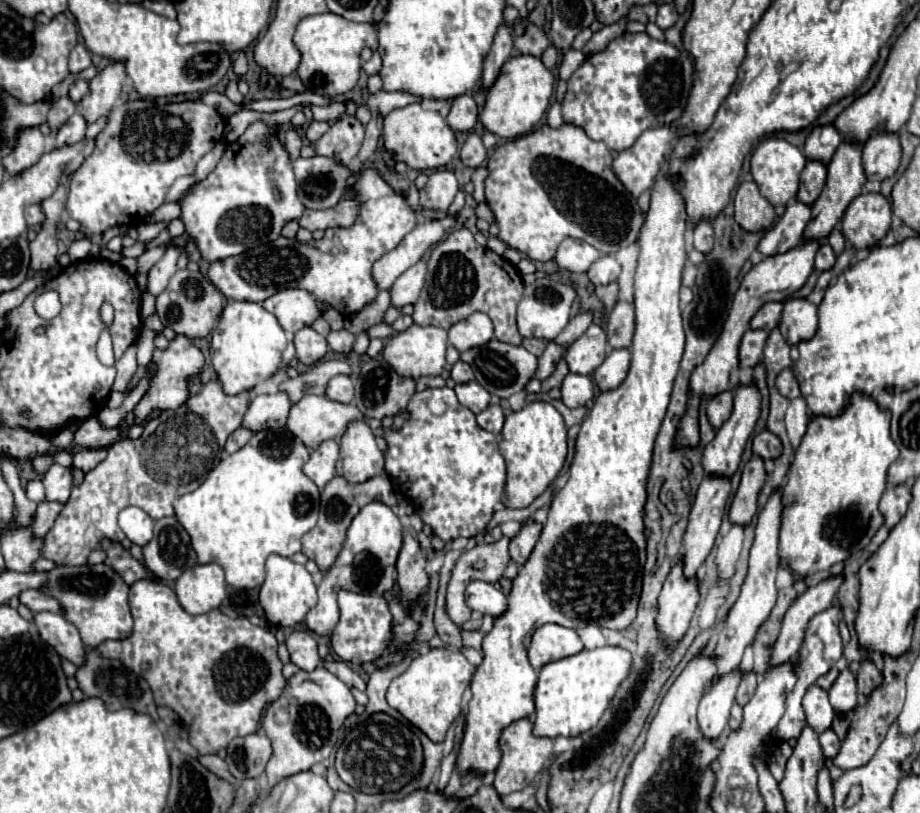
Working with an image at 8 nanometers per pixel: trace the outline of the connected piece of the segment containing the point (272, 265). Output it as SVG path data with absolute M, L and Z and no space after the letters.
M362 171L356 175L354 191L362 201L362 213L352 229L326 229L320 249L314 243L300 243L298 239L280 237L272 243L266 255L242 253L214 261L208 267L210 281L228 297L238 301L264 301L272 293L288 287L300 287L310 291L318 305L330 303L344 317L360 311L374 301L378 287L372 279L372 263L386 251L394 249L406 233L416 227L416 213L406 205L376 171Z

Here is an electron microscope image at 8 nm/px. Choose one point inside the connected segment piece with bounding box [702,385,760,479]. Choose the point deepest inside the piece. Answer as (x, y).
(721, 457)

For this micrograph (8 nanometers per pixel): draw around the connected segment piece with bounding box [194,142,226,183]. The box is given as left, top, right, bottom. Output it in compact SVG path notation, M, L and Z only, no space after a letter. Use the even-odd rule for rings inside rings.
M216 142L216 145L211 151L209 151L202 159L200 159L196 165L195 169L195 182L205 179L209 173L211 173L218 161L220 161L224 151L226 149L226 144L223 142Z

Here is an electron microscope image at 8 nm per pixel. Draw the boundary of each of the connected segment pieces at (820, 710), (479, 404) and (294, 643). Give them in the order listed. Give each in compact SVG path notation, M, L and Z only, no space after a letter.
M812 685L802 699L802 705L806 711L808 725L814 727L818 733L824 733L826 729L832 727L832 719L836 713L828 703L828 693L822 687Z
M476 381L456 385L456 395L474 413L484 411L488 407L488 403L490 403L490 393L482 385L478 385Z
M294 631L286 639L286 647L290 651L290 661L304 671L312 671L320 665L318 643L310 631Z

